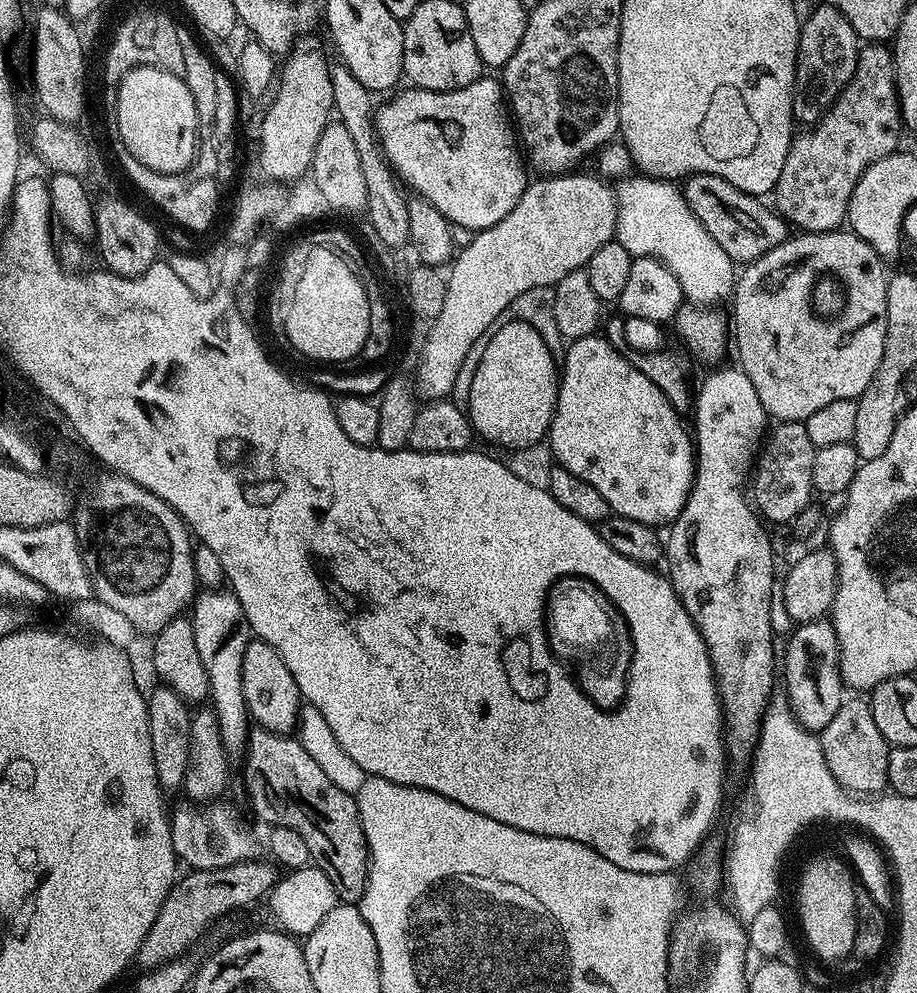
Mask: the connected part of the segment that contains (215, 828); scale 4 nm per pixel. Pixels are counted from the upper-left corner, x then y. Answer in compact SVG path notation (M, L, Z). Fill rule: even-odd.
M183 802L170 812L172 845L177 861L189 864L192 870L218 870L222 866L234 866L238 862L257 859L256 840L244 820L225 802L213 802L203 806Z

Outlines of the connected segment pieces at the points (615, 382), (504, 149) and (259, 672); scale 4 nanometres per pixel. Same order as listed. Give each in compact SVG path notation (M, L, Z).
M603 335L583 336L571 341L566 349L562 371L558 376L556 413L552 415L552 427L550 429L550 449L555 463L559 467L570 470L570 474L578 474L578 478L582 478L582 482L590 482L590 486L594 486L594 490L598 490L598 494L602 494L602 498L606 498L609 509L615 515L634 518L634 522L642 522L653 526L661 526L660 524L664 524L664 526L671 525L672 521L678 518L678 514L686 506L688 495L692 492L692 481L696 478L694 440L690 435L689 429L688 432L684 429L682 416L672 408L662 389L654 386L654 383L646 378L646 375L636 370L629 357L621 349L615 348Z
M485 74L470 82L470 86L462 86L462 90L431 92L408 86L405 92L397 91L393 100L386 101L381 108L379 105L374 112L380 149L396 176L403 183L405 180L417 197L430 201L449 224L473 230L502 222L502 218L514 210L518 198L522 198L530 183L530 176L524 173L526 160L510 119L504 89L499 79L491 80L490 76Z
M253 638L246 646L246 654L242 658L242 694L246 698L249 717L259 727L280 736L297 731L302 707L298 682L294 682L294 674L286 670L286 662L282 662L278 650L265 640Z

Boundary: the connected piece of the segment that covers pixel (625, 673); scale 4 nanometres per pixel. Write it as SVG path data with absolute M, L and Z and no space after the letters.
M556 572L548 584L544 584L544 596L540 596L540 636L545 636L544 648L554 648L556 657L556 668L564 672L564 680L592 704L592 712L600 712L600 716L620 716L624 708L628 708L628 696L632 696L632 672L636 672L636 652L640 652L640 644L636 644L636 628L632 628L632 620L628 620L628 612L608 596L608 588L600 584L600 580L592 580L592 576L584 576L584 572Z

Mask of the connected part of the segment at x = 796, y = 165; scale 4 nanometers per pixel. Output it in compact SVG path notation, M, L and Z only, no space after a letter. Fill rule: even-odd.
M880 42L869 43L861 47L850 82L825 116L793 135L786 166L782 166L774 189L775 211L801 233L837 231L848 219L850 198L862 174L874 162L897 151L900 128L892 49Z

